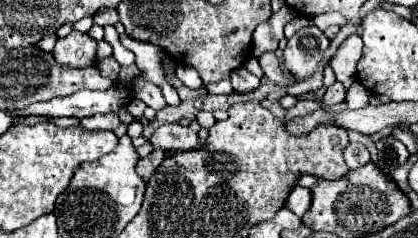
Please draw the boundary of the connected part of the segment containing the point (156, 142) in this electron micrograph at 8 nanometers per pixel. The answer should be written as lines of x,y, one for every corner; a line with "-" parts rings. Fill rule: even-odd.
164,124
152,134
150,144
152,148
160,148
164,152
186,152
198,148
198,134
188,126

